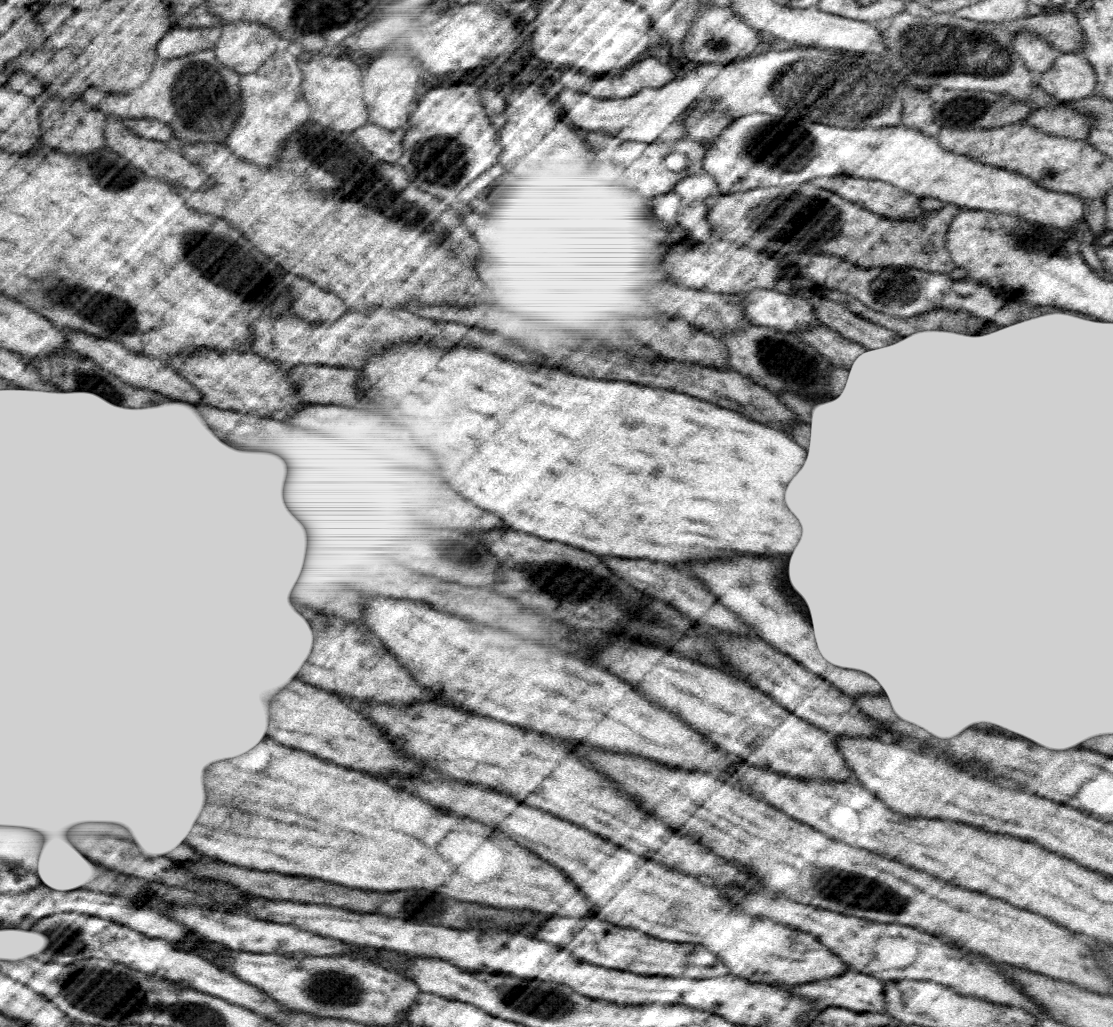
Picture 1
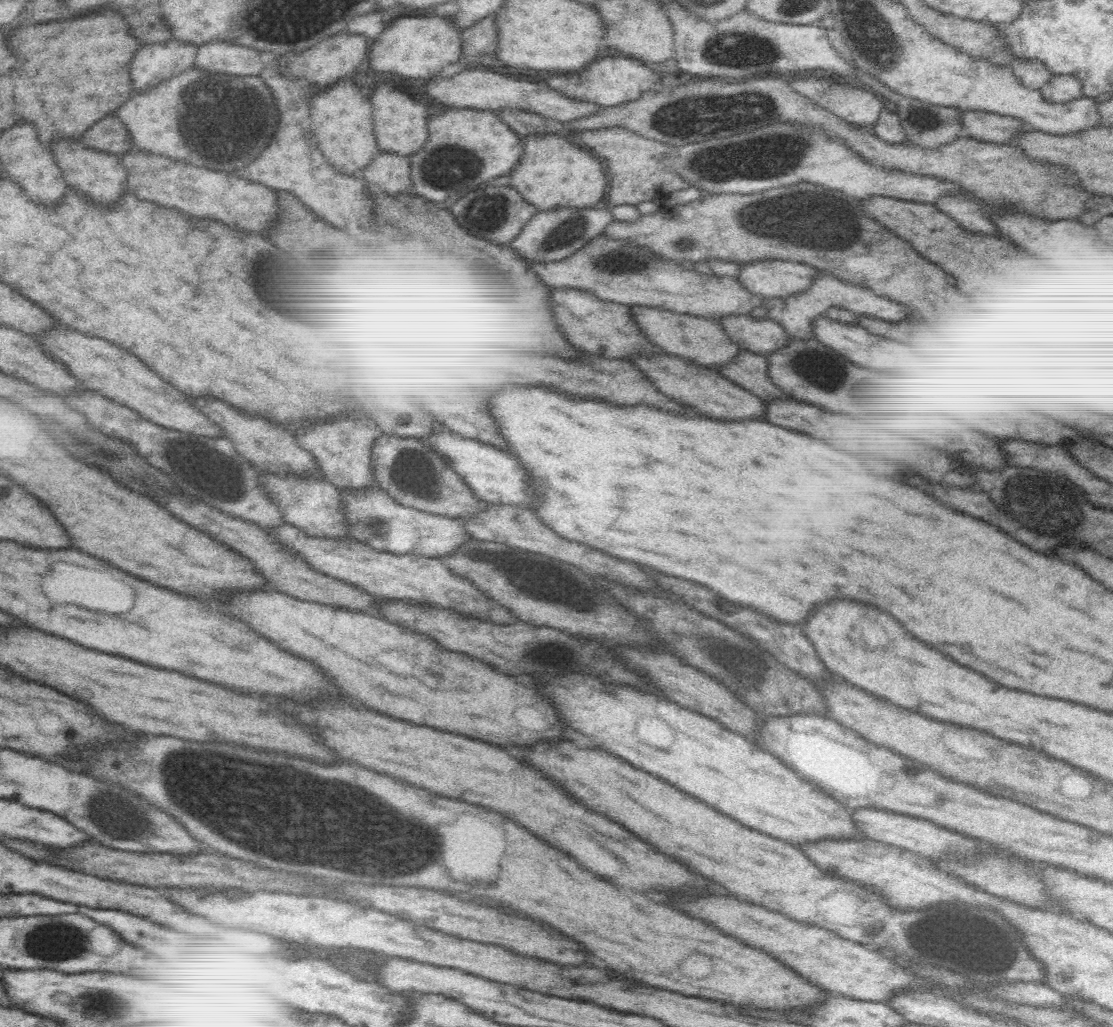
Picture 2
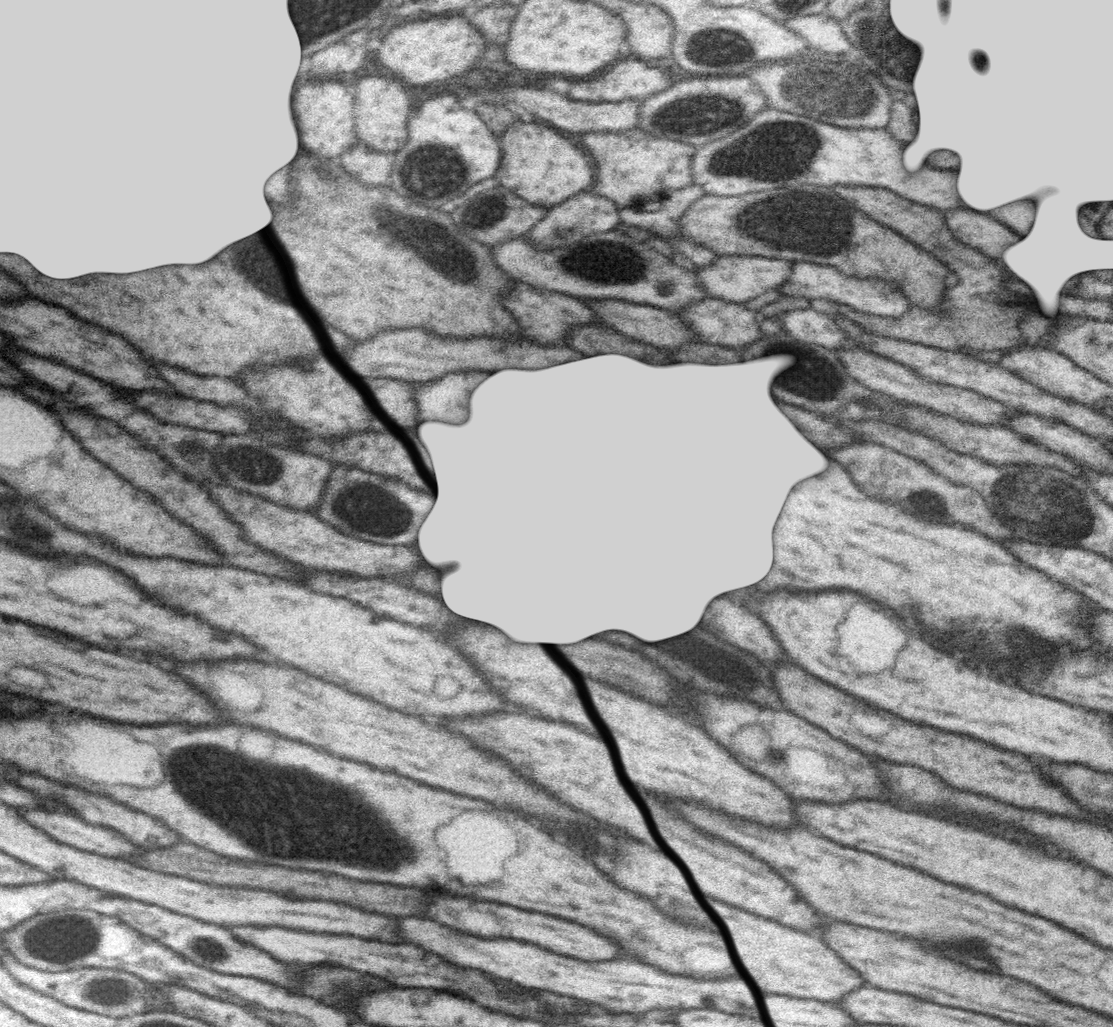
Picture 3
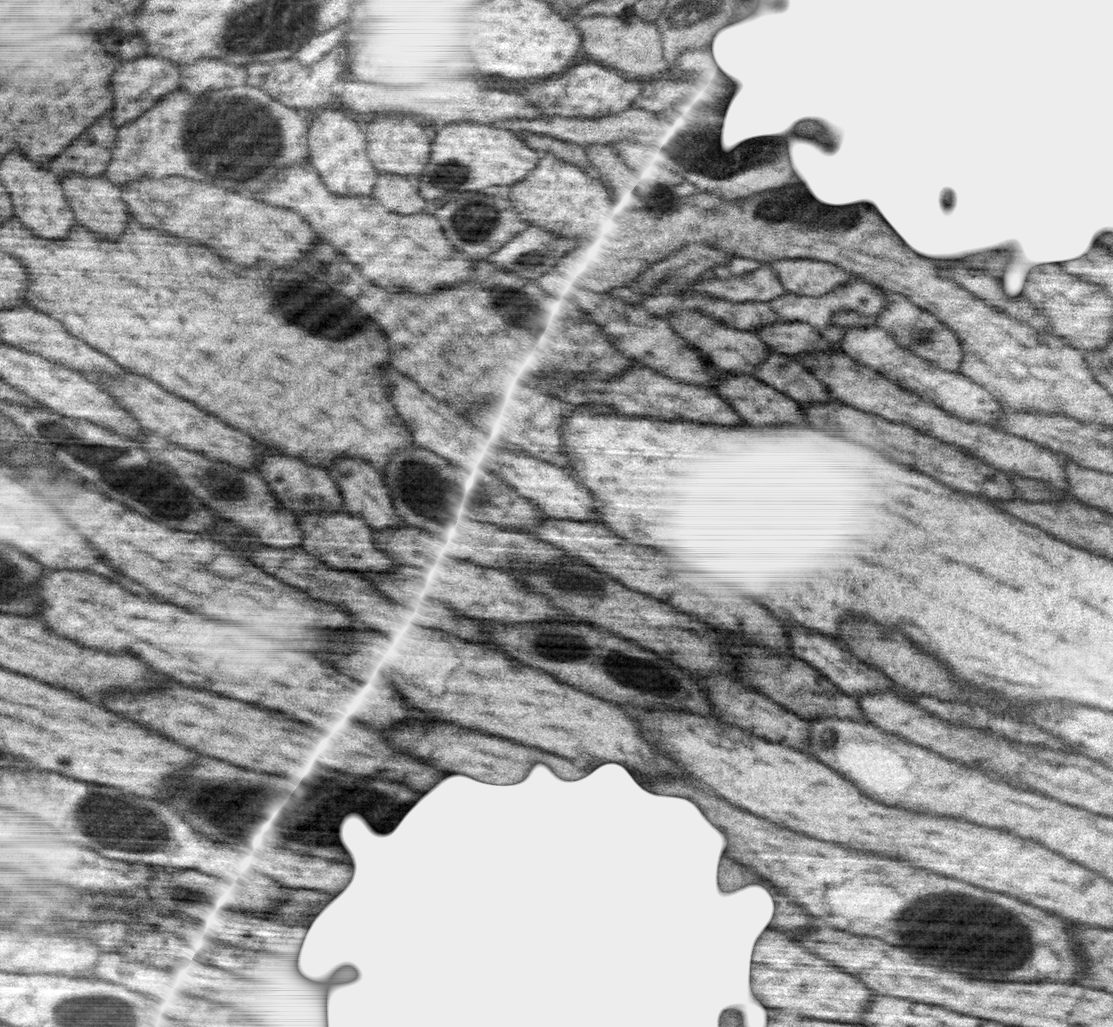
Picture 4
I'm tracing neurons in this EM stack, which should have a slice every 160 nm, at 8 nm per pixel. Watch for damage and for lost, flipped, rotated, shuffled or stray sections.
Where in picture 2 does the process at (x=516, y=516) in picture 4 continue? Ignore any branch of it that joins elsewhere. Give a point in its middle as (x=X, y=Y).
(x=414, y=475)

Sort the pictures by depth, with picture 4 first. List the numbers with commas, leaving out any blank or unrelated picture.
4, 2, 3, 1

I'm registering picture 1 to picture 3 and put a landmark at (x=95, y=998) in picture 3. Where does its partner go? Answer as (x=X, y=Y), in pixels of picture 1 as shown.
(x=92, y=1000)

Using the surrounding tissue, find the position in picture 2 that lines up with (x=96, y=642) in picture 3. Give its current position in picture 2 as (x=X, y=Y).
(x=92, y=644)

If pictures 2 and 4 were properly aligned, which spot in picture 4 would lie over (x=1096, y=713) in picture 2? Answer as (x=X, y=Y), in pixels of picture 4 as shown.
(x=1101, y=705)

